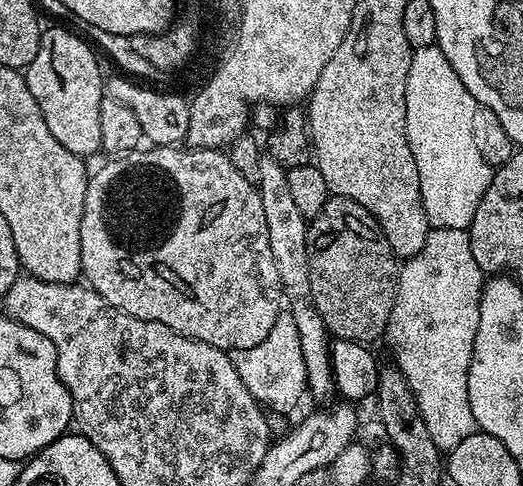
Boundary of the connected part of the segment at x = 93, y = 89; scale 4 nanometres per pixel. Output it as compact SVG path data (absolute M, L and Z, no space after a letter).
M52 26L49 30L47 27L41 33L34 60L30 60L26 67L26 77L30 96L38 100L42 120L46 120L46 128L50 128L54 140L58 140L62 148L88 160L91 154L101 153L102 132L98 110L102 108L102 100L106 97L106 78L100 75L97 51L81 38L60 26Z

